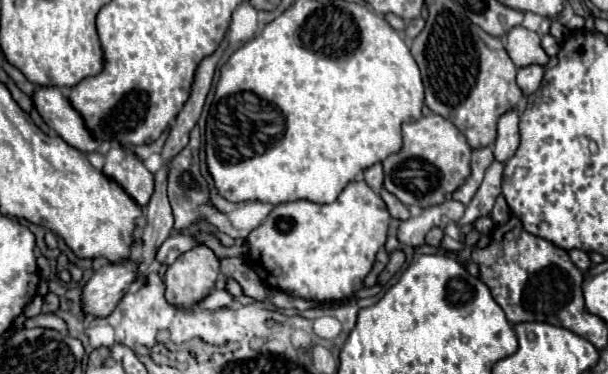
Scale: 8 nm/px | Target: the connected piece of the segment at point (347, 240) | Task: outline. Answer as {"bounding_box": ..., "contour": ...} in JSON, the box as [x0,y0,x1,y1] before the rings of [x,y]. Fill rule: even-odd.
{"bounding_box":[246,182,390,300],"contour":[[[350,182],[332,204],[316,204],[310,200],[278,204],[266,222],[248,234],[246,240],[250,244],[250,252],[246,262],[270,288],[280,288],[286,294],[302,298],[342,300],[362,288],[364,278],[374,266],[378,250],[386,242],[390,220],[390,212],[380,194],[376,194],[366,182]]]}

